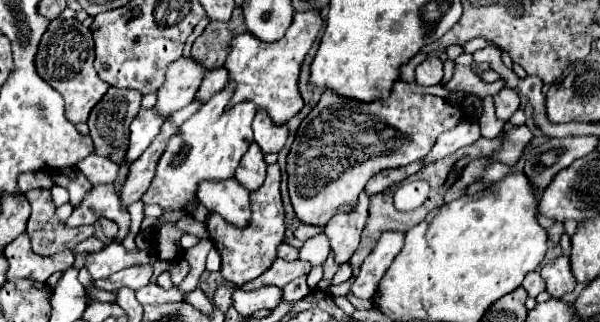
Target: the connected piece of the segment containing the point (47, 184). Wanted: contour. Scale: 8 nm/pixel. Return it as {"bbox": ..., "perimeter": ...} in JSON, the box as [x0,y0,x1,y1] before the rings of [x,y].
{"bbox":[18,171,52,193],"perimeter":[[[30,171],[18,175],[18,187],[22,193],[26,193],[26,189],[52,189],[52,181],[46,171]]]}

